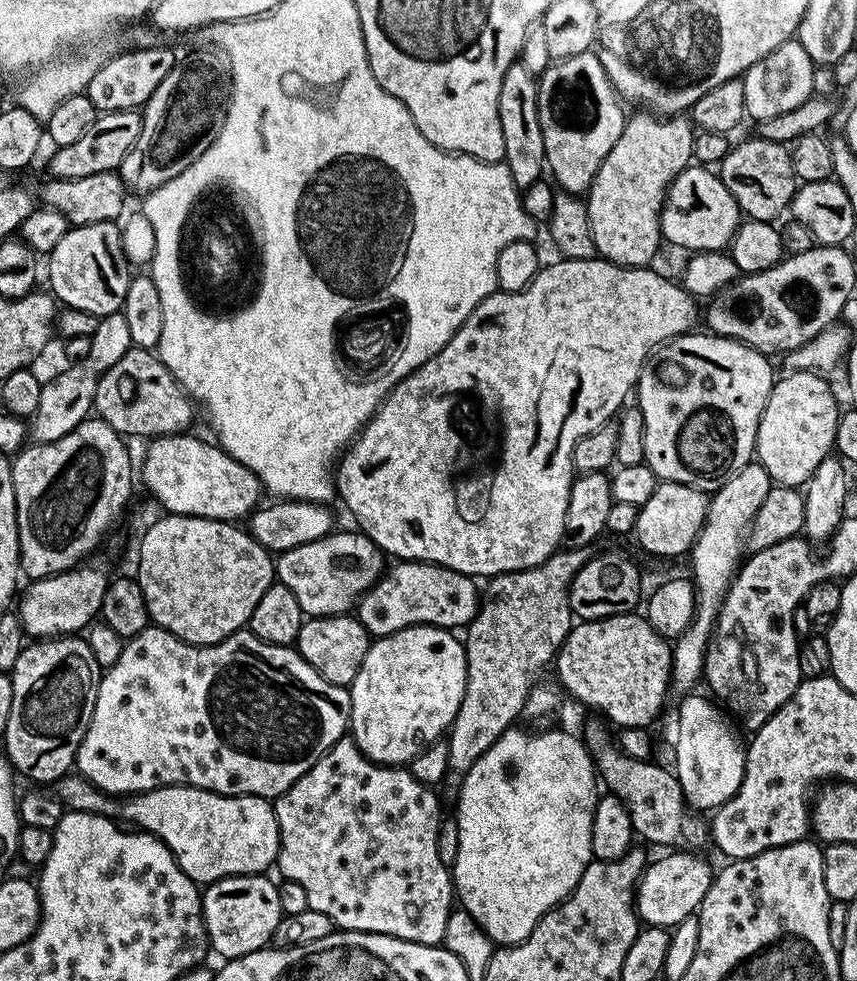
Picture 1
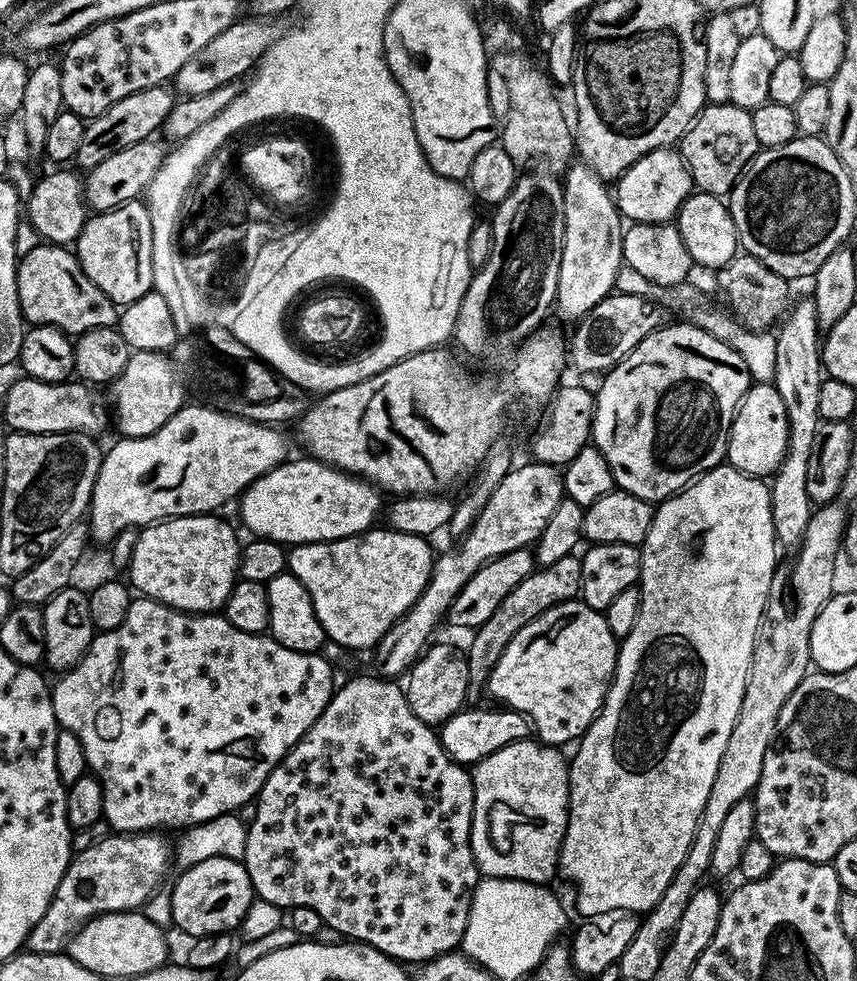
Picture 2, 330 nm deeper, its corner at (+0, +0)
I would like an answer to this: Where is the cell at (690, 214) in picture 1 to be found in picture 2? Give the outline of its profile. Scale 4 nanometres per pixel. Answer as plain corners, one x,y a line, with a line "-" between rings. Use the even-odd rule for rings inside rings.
675,147
659,148
634,162
614,184
614,199
621,217
637,224
675,221
686,198
694,191
692,175

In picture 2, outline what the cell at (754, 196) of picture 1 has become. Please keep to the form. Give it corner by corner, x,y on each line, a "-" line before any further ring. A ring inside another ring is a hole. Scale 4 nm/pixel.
731,102
701,108
692,127
687,128
678,141
680,157
690,170
693,185
701,192
721,198
731,193
738,177
743,176
744,167
756,157
759,148
758,138
754,138
751,111

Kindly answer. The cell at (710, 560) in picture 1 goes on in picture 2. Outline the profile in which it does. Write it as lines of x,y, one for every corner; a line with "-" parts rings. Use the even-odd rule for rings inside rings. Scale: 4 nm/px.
727,462
697,476
687,488
680,489
675,496
659,501
653,511
650,530
646,534
640,554
640,609
634,622
634,630
619,641
616,653
616,672
604,705
596,720
585,730
575,745
576,753
570,756
568,765
568,825
563,842
560,843
559,871
576,887
576,908
581,917
606,914
606,910
626,910
647,914
658,902
658,898
670,886
678,866
686,858
692,845
698,818
710,798
710,786
714,786
714,774
718,774
718,762
730,742
730,730
738,718
742,706
742,694
746,690
756,631
766,606
772,575
776,573
776,523
772,517
772,494
769,485
759,476
751,476

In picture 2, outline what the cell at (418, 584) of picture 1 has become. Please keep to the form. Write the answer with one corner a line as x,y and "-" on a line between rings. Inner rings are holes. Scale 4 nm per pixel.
373,526
359,536
295,545
288,552
287,571
306,586
331,643
372,650
426,590
434,563
434,551
428,544
423,536

